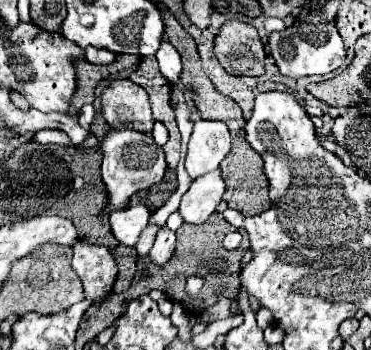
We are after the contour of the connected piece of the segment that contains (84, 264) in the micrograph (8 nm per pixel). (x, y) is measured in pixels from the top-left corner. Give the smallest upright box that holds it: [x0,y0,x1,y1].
[72,242,118,304]

